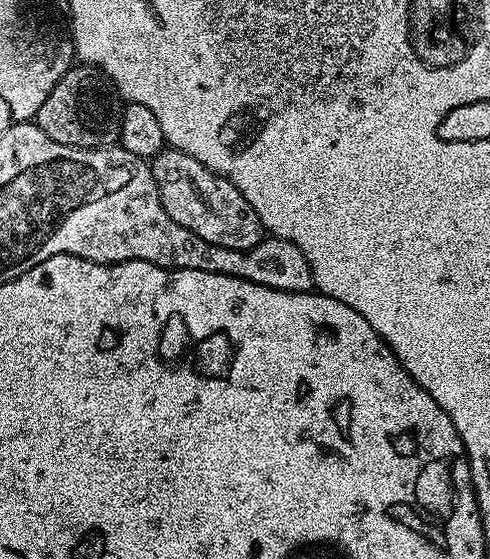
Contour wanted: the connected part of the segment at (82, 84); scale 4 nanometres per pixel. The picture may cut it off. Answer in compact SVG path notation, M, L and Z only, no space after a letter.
M74 65L47 93L47 101L39 109L36 125L59 145L68 147L100 147L121 133L123 100L116 87L102 71L88 65Z

